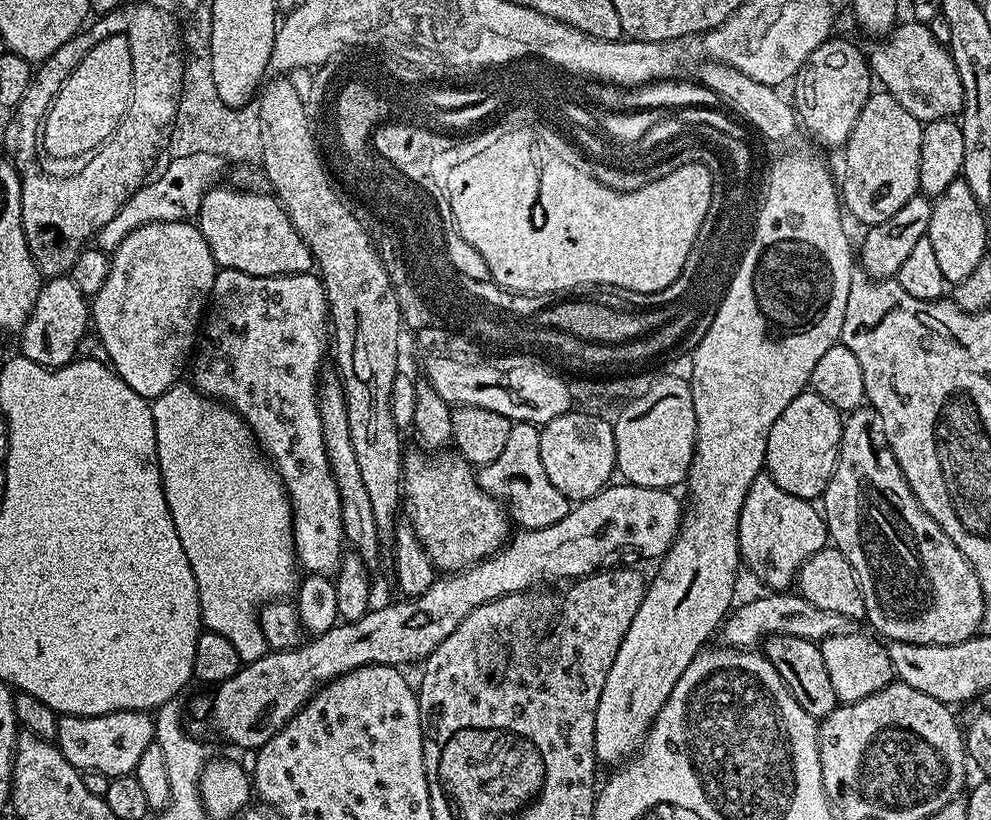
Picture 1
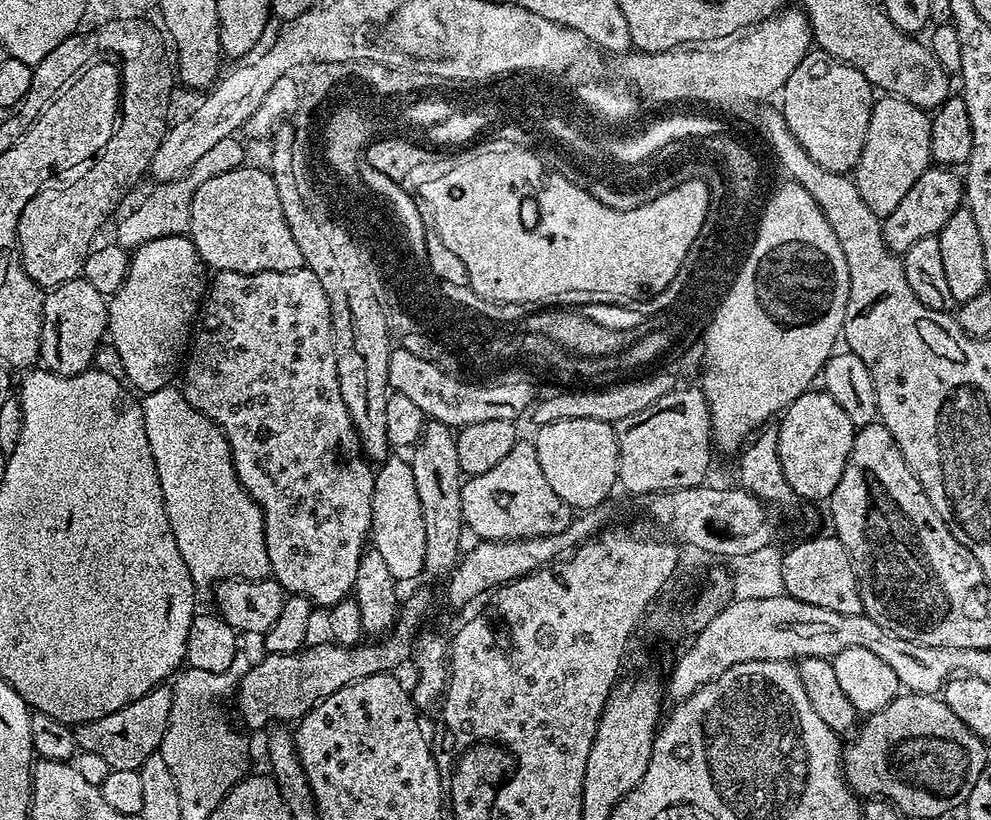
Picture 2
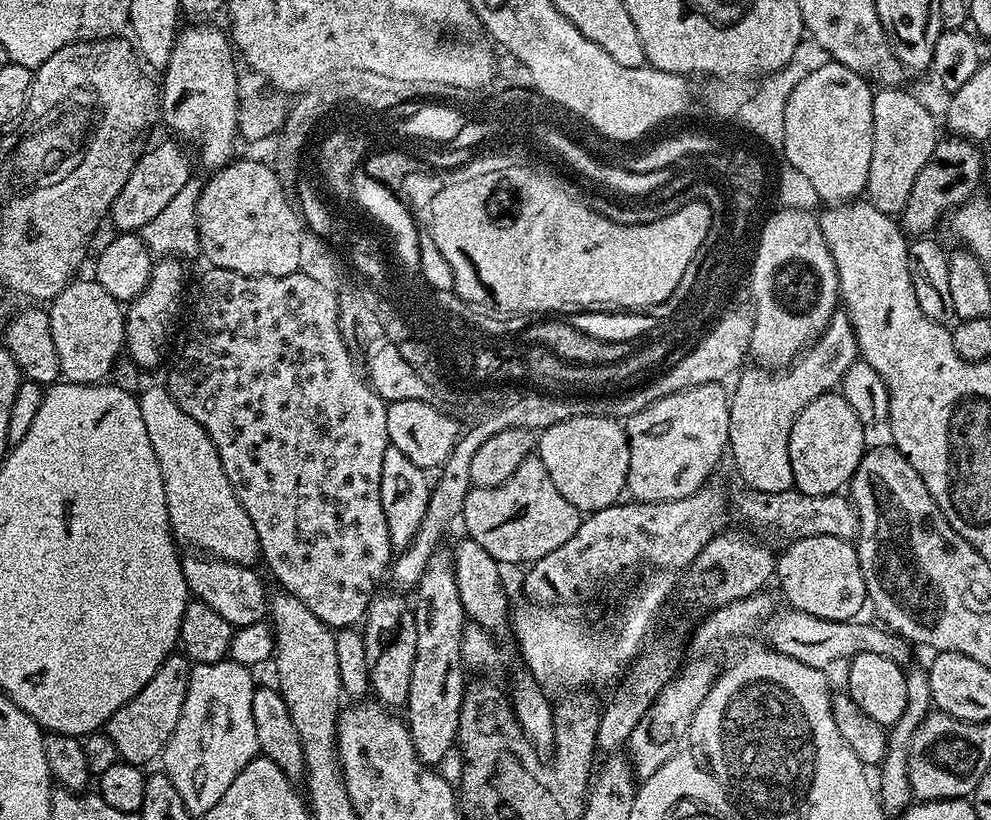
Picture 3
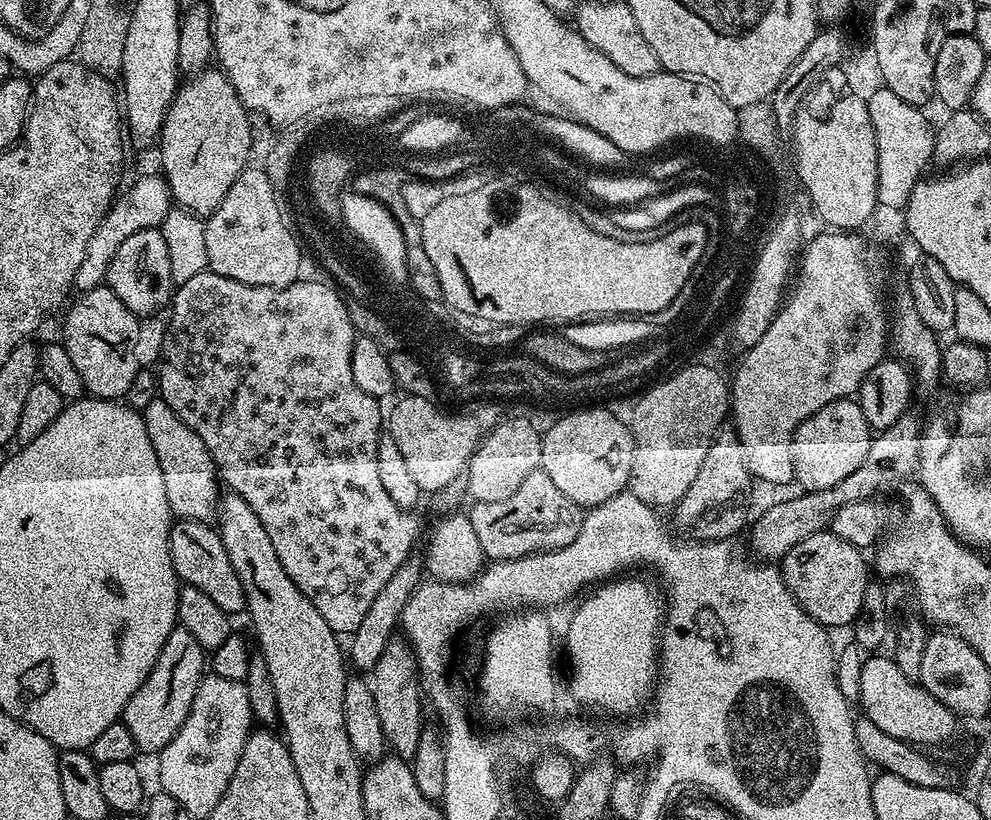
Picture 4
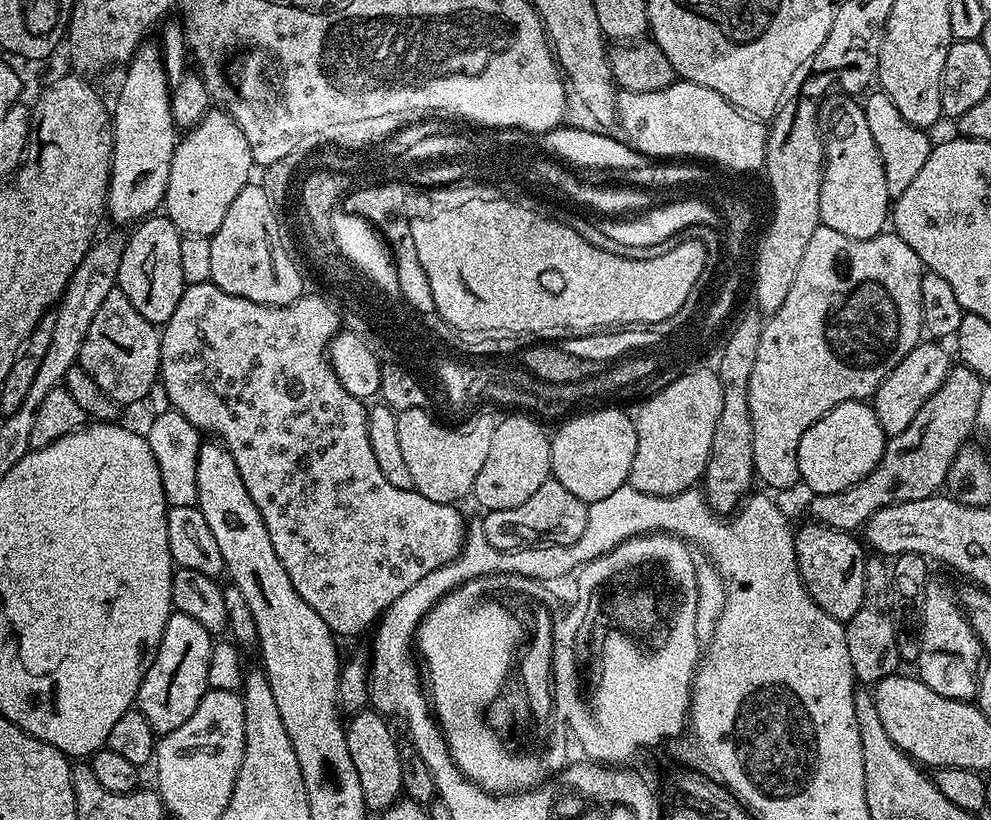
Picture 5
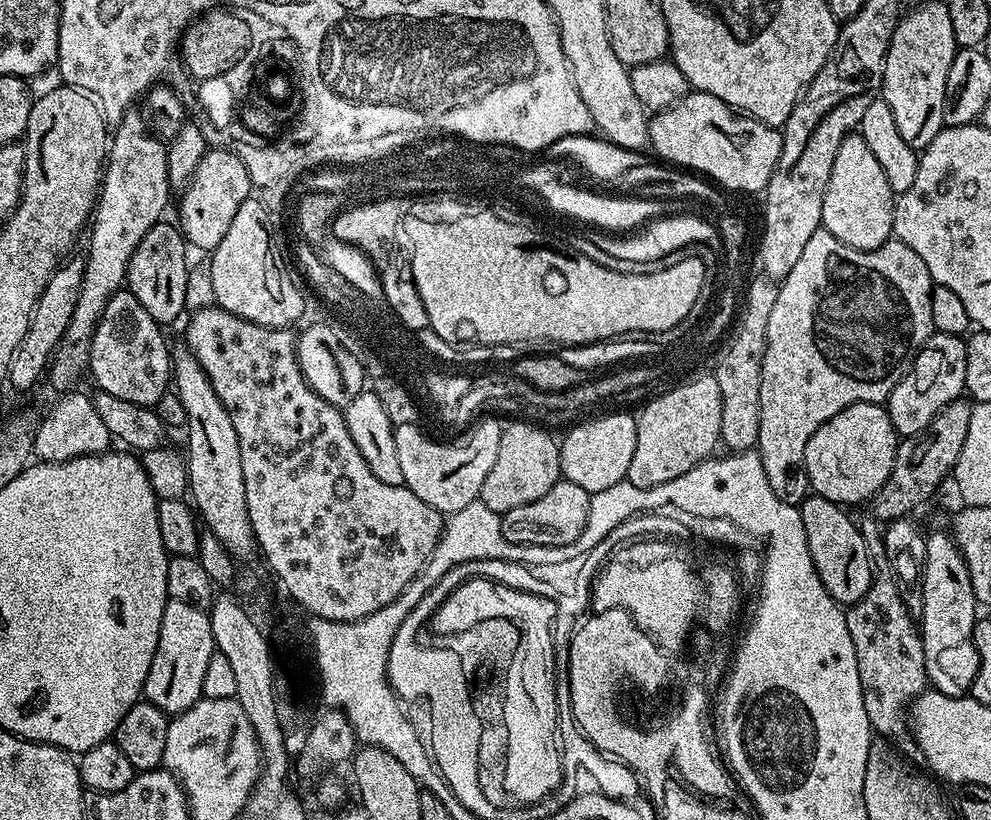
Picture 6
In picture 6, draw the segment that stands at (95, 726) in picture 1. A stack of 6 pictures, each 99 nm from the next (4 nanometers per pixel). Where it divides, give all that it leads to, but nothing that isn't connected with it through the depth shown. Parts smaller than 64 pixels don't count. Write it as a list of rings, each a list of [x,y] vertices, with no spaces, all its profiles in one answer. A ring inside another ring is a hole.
[[[169,599],[166,610],[162,614],[162,630],[158,634],[158,650],[154,650],[154,658],[150,662],[150,670],[146,674],[143,699],[148,700],[158,710],[168,713],[169,717],[179,716],[180,713],[190,710],[202,699],[202,681],[206,679],[206,666],[210,663],[213,652],[216,651],[216,643],[210,630],[210,618],[203,608],[190,606],[190,602],[178,602]]]

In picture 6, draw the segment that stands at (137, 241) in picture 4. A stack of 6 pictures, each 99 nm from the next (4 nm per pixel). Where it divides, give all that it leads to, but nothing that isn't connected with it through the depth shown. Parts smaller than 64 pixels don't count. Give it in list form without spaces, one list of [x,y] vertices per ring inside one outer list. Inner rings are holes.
[[[161,222],[149,230],[146,238],[142,238],[142,242],[138,242],[128,263],[127,291],[132,292],[134,298],[138,298],[138,302],[142,302],[146,314],[150,314],[150,318],[154,318],[161,326],[169,326],[168,324],[174,323],[180,315],[181,317],[185,315],[190,269],[187,251],[189,252],[189,249],[179,227],[175,223]]]

